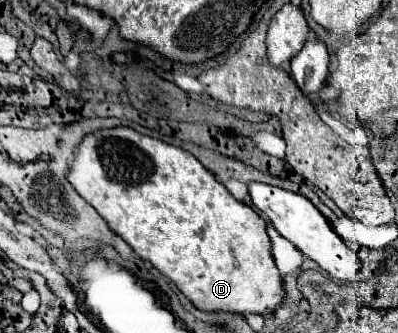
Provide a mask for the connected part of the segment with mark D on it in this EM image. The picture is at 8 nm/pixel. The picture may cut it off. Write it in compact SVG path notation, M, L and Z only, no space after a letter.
M112 127L112 129L100 129L94 133L88 133L82 143L78 145L76 157L68 169L66 179L70 181L70 185L78 191L80 197L84 197L100 215L102 219L108 223L108 227L120 235L134 251L138 257L142 257L144 261L150 261L160 273L164 273L168 279L172 279L176 283L176 287L202 311L232 311L232 313L258 313L258 315L268 315L272 311L276 311L282 303L284 291L282 291L282 277L280 271L274 265L274 259L270 255L270 239L266 235L266 223L264 219L246 203L236 201L226 187L188 151L168 145L160 139L152 139L146 135L140 135L138 131L130 129L130 127Z

